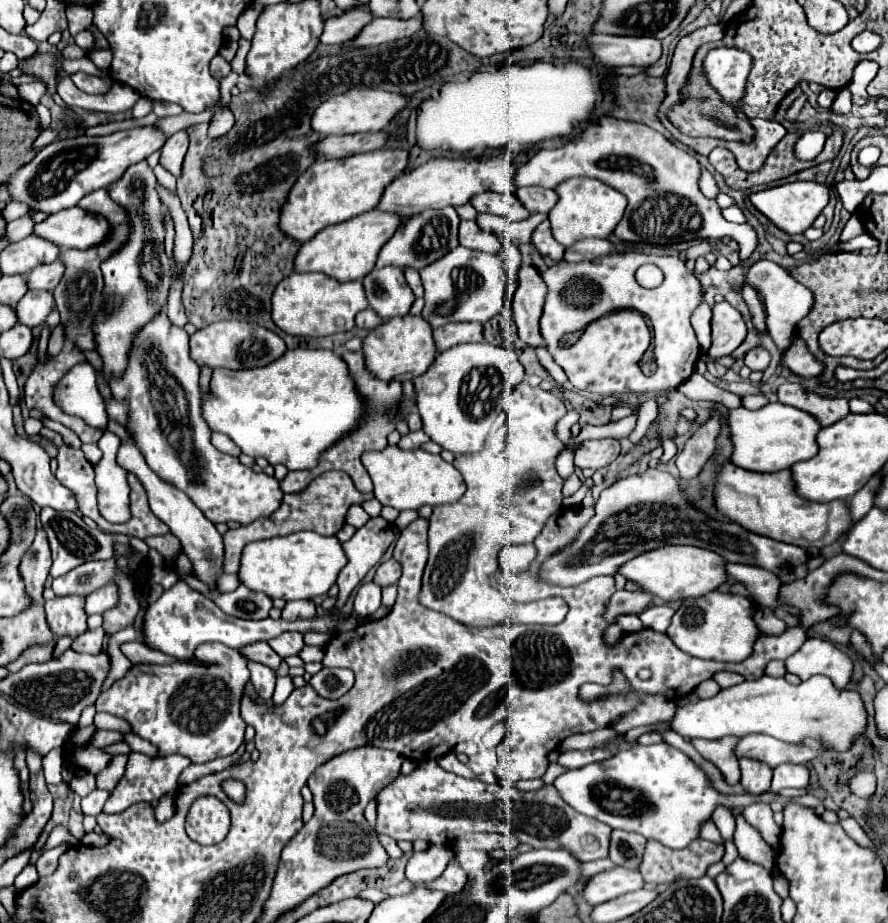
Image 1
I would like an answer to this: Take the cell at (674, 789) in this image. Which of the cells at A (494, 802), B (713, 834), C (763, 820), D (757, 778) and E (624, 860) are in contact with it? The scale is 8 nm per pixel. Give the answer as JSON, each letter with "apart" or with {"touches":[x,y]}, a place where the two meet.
{"A":{"touches":[577,810]},"B":{"touches":[701,826]},"C":{"touches":[756,802]},"D":{"touches":[757,795]},"E":{"touches":[631,831]}}

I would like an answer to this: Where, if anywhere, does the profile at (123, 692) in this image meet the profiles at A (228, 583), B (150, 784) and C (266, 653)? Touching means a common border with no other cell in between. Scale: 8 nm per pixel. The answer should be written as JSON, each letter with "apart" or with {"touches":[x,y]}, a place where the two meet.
{"A":"apart","B":{"touches":[178,754]},"C":{"touches":[242,655]}}

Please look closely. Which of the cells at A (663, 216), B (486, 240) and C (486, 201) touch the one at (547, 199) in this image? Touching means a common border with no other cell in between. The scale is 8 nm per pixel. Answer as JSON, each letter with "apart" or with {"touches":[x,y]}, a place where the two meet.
{"A":{"touches":[538,186]},"B":"apart","C":{"touches":[524,205]}}

